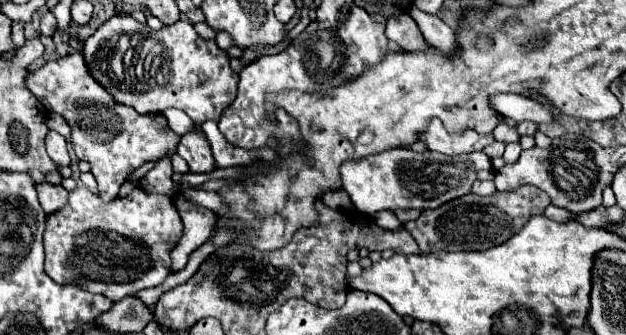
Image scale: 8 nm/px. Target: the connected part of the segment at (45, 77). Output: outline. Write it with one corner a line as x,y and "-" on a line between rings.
79,52
59,60
49,60
37,70
27,72
27,88
39,102
61,114
73,128
71,144
79,160
91,164
91,174
99,182
99,196
109,202
117,198
121,184
145,162
161,160
167,152
175,154
179,134
169,130
163,114
139,114
129,106
119,106
87,72
85,60

